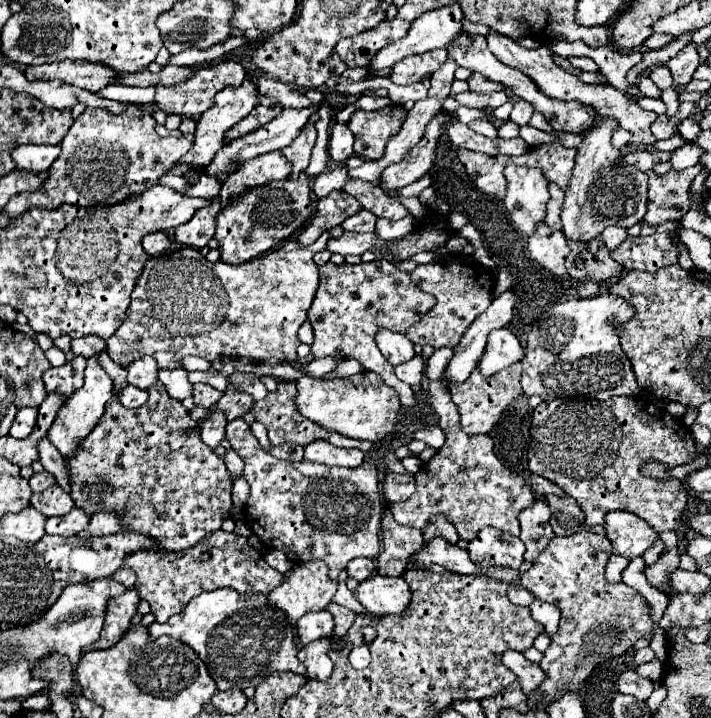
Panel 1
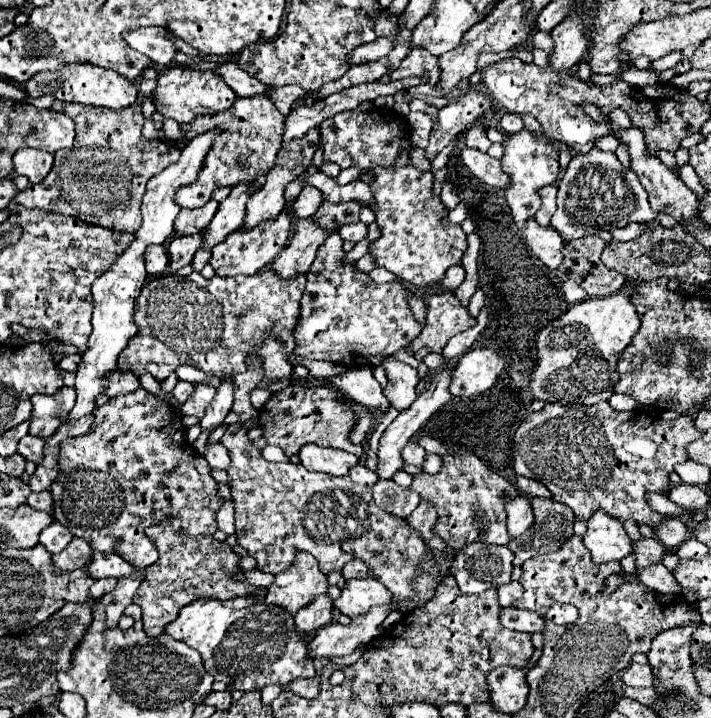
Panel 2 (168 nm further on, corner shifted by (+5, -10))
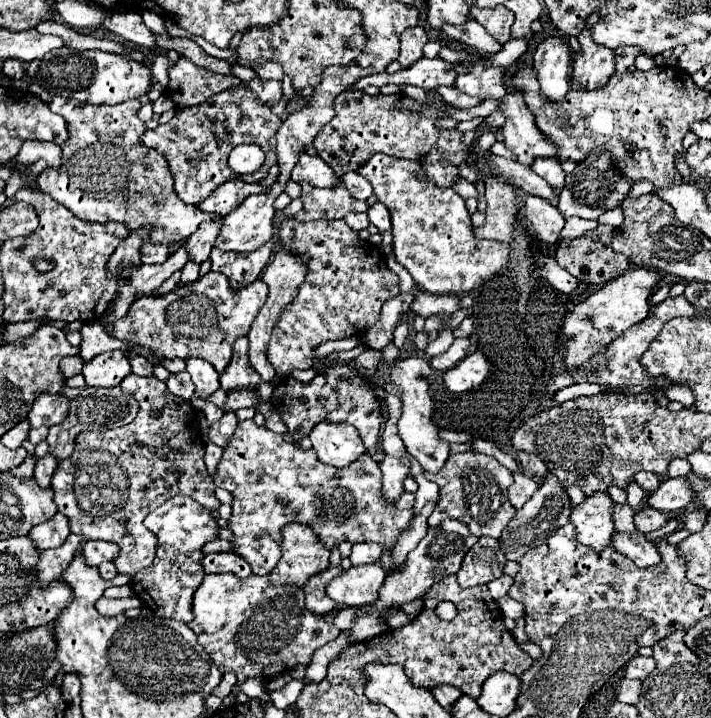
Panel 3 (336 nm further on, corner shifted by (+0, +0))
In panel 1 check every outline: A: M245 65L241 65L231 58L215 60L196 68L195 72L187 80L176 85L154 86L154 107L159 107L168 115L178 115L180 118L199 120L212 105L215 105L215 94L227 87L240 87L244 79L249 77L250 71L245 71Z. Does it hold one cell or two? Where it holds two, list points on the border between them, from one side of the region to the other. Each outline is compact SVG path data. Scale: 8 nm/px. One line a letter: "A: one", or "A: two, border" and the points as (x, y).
A: one

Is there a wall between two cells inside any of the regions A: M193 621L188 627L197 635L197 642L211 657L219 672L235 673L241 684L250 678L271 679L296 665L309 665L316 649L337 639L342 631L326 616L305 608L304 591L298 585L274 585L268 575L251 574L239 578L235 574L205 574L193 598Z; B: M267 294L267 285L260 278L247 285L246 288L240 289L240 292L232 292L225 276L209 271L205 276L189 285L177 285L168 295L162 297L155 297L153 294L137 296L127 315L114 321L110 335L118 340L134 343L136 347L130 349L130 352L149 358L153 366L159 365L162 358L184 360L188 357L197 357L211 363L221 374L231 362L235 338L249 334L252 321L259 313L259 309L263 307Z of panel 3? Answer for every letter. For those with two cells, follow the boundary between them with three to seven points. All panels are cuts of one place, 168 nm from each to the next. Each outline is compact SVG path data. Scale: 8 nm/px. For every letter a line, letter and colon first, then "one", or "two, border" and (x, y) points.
A: one
B: one

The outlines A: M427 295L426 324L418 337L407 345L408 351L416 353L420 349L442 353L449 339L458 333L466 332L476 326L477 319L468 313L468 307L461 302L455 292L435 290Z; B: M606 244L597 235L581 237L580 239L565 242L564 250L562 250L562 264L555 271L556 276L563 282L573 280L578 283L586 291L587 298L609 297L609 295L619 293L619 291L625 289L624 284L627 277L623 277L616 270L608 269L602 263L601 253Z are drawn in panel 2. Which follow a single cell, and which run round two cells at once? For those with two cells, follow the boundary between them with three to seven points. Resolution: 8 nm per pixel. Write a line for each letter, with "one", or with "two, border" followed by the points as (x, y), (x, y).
A: one
B: one

